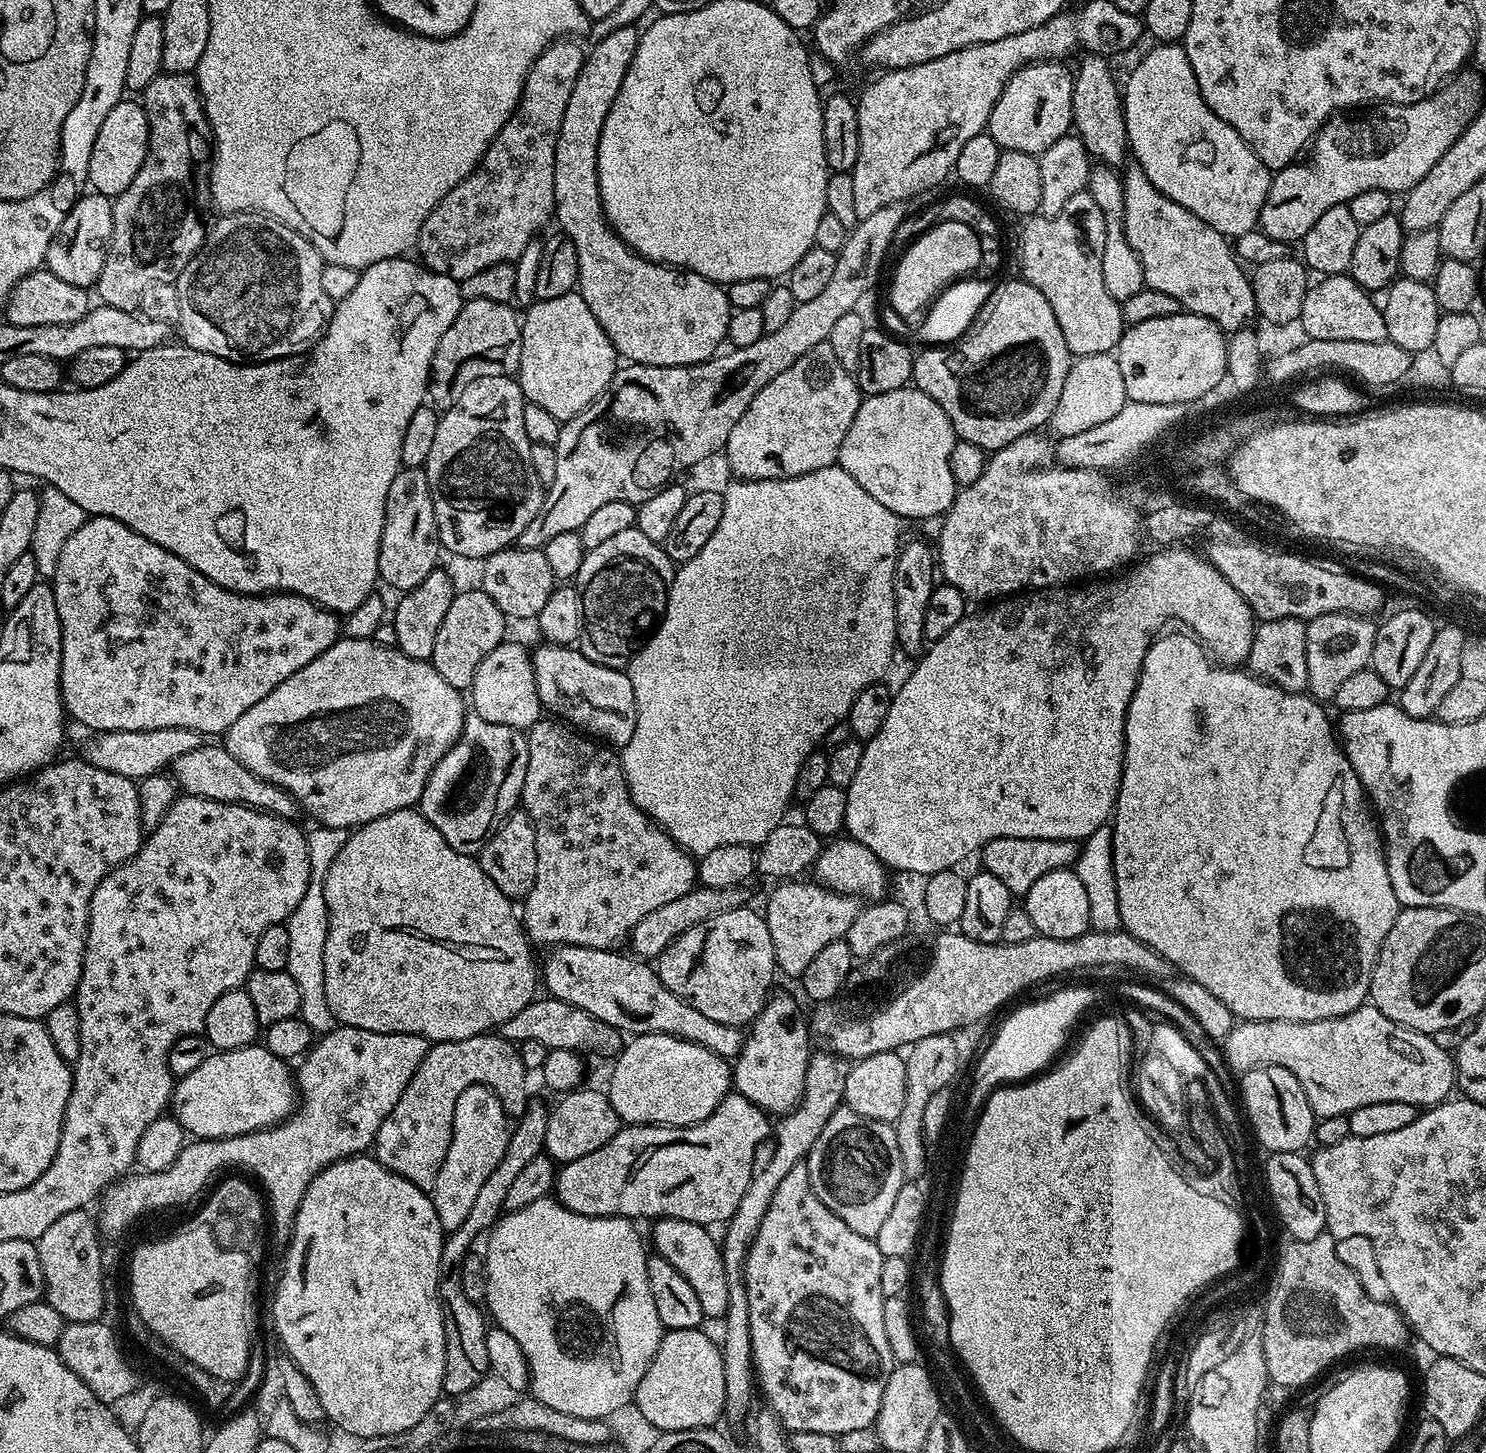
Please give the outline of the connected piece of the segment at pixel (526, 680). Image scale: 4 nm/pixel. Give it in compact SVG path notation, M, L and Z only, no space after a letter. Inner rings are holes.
M505 640L482 660L468 690L471 709L475 715L499 725L527 730L542 716L542 705L534 682L531 653L522 645Z

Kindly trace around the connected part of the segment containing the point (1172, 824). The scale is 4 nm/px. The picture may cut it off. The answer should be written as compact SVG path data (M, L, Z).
M1176 632L1170 633L1169 636L1164 635L1157 635L1148 645L1136 689L1130 698L1130 706L1126 710L1124 773L1120 779L1120 789L1116 795L1116 807L1110 817L1114 882L1118 888L1118 914L1123 931L1128 932L1134 938L1138 938L1138 942L1146 942L1146 946L1150 946L1150 950L1162 954L1162 958L1166 958L1166 962L1170 962L1173 969L1181 977L1187 977L1200 986L1204 986L1210 994L1214 994L1215 998L1218 998L1232 1011L1234 1017L1240 1020L1314 1022L1315 1020L1325 1020L1326 1018L1350 1014L1369 999L1368 987L1372 981L1372 971L1376 965L1380 947L1386 938L1386 934L1390 934L1390 926L1394 926L1398 914L1402 911L1402 906L1394 894L1394 886L1390 886L1388 861L1384 859L1384 842L1377 821L1370 811L1370 804L1365 797L1364 787L1360 785L1358 774L1354 774L1354 766L1350 766L1350 762L1344 756L1343 747L1338 743L1333 721L1332 724L1328 721L1328 716L1324 713L1325 705L1311 695L1304 692L1283 692L1278 686L1269 684L1267 680L1261 680L1259 676L1253 676L1247 670L1241 670L1236 666L1221 666L1214 662L1213 657L1209 655L1204 645L1191 635L1188 635L1189 637L1179 636Z

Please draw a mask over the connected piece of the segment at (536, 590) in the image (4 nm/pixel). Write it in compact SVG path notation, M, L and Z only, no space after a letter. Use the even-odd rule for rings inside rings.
M509 546L498 550L494 554L484 557L485 570L483 571L484 586L483 591L494 598L494 606L504 612L505 617L516 620L531 621L546 606L546 598L550 598L554 587L554 577L550 570L550 565L546 563L546 554L539 548L521 548L519 546Z

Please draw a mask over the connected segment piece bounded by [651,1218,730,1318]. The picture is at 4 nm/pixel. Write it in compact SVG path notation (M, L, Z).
M660 1218L651 1225L652 1244L655 1255L666 1258L686 1282L694 1289L694 1294L698 1294L698 1302L702 1302L702 1310L705 1317L722 1318L726 1314L726 1306L730 1298L728 1289L728 1279L726 1278L726 1267L723 1265L723 1254L721 1245L711 1236L709 1229L703 1224L686 1222L678 1218Z

